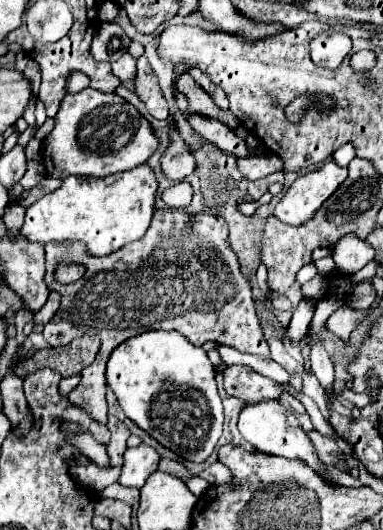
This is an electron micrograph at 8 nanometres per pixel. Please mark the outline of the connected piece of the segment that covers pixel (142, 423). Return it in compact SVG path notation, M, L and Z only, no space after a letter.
M153 331L141 333L139 337L131 337L119 349L111 353L107 363L107 385L117 395L117 401L127 419L131 419L139 429L149 433L163 447L177 453L181 459L203 463L213 453L223 425L223 405L217 393L215 383L215 367L209 361L207 353L201 347L191 345L177 331Z

